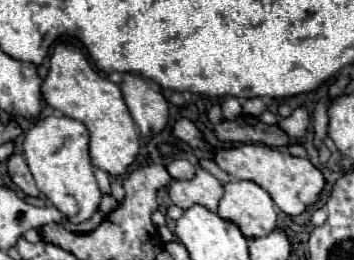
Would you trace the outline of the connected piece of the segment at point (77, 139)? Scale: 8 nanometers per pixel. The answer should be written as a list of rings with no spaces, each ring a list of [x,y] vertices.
[[[47,116],[37,120],[31,130],[25,132],[23,156],[35,178],[39,192],[71,222],[79,224],[89,220],[101,202],[101,192],[95,182],[93,164],[89,158],[89,132],[83,122],[67,116]]]

